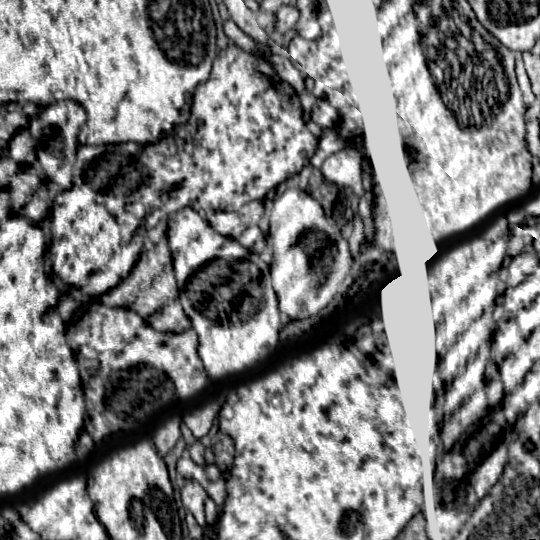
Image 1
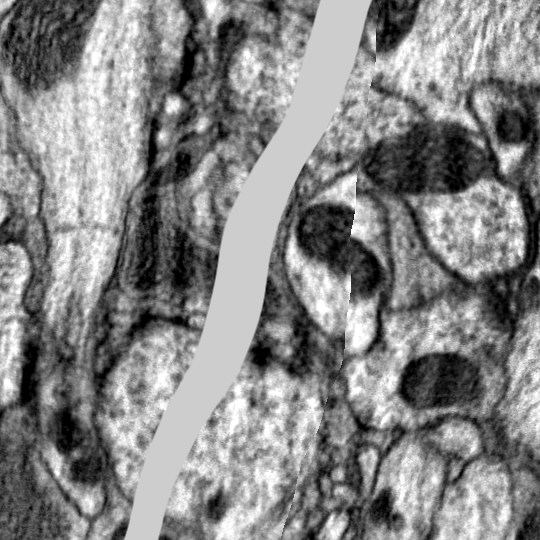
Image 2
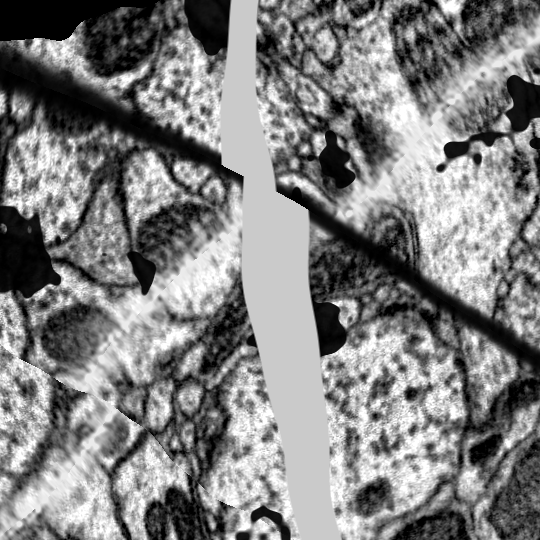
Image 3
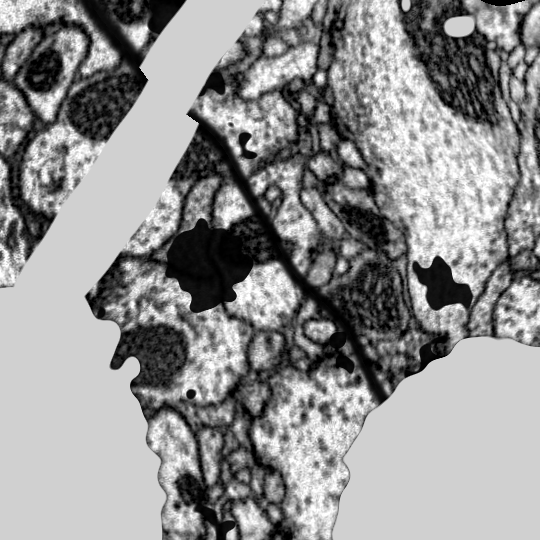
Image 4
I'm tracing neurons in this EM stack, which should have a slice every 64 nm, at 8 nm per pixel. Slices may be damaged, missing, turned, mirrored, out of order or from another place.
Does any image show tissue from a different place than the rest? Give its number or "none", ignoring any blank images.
none

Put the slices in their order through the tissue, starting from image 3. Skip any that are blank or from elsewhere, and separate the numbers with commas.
3, 1, 2, 4

